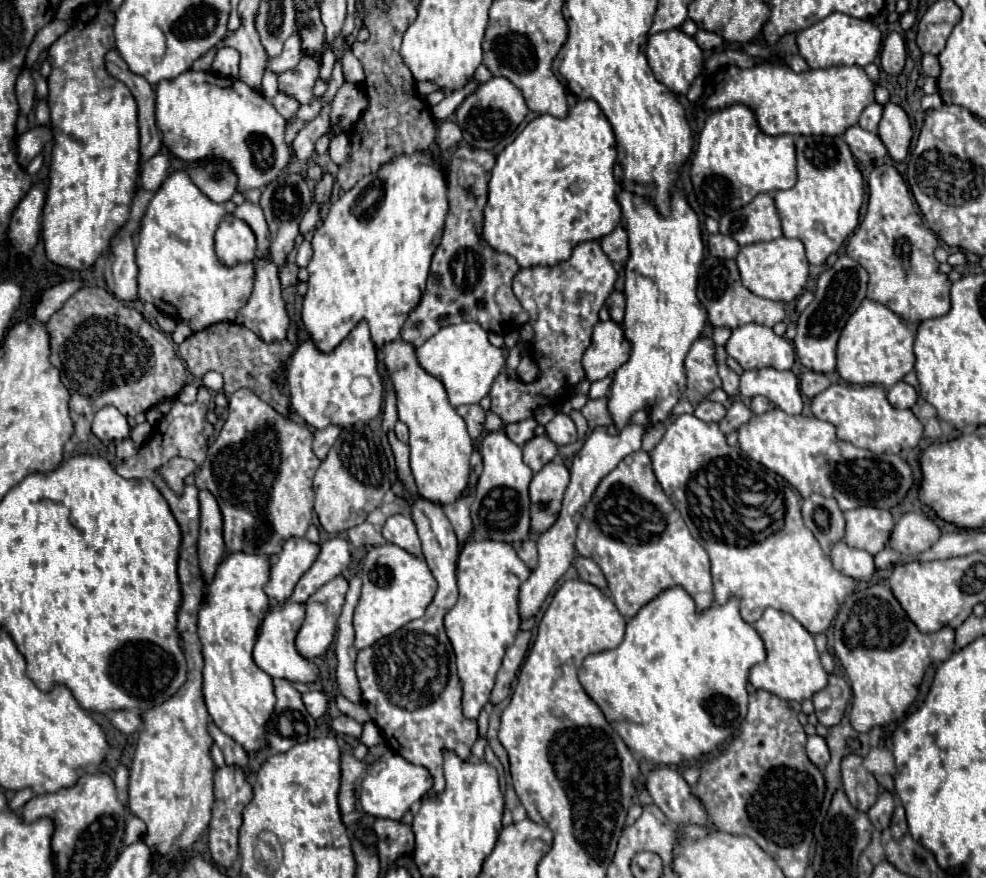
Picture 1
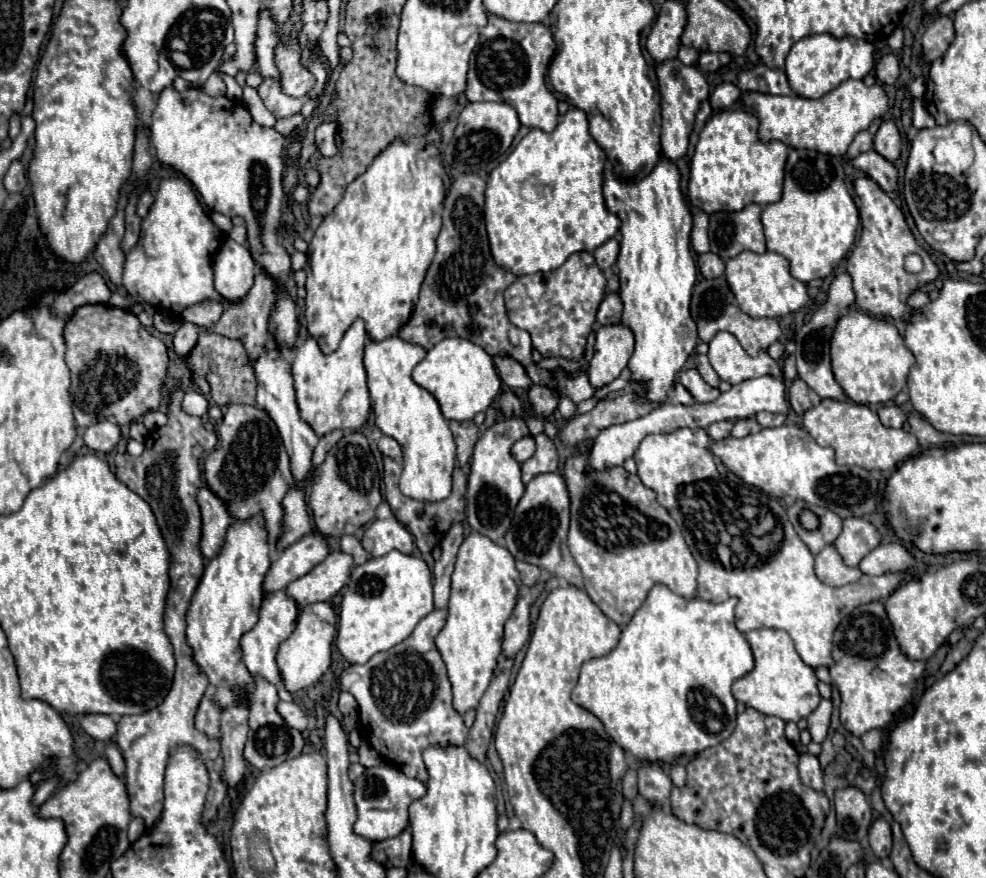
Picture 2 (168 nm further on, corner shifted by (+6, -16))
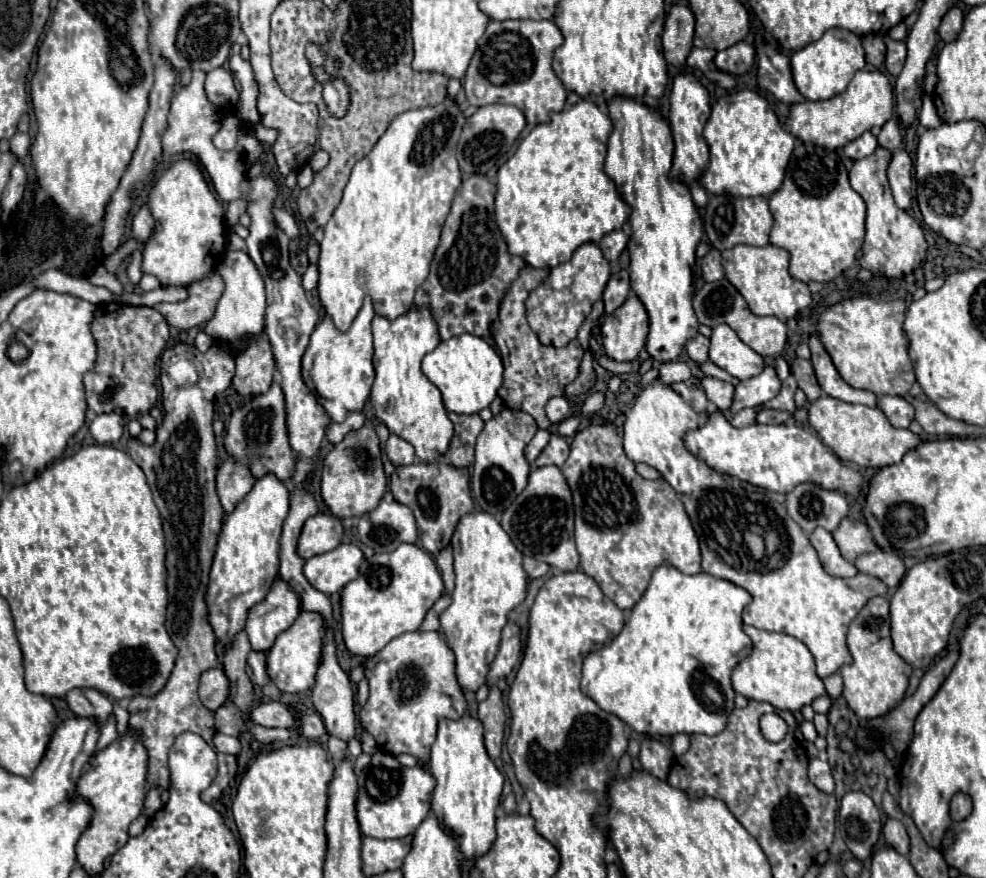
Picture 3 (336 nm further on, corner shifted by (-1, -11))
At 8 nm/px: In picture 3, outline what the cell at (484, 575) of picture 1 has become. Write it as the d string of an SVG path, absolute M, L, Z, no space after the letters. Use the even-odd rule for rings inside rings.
M473 511L459 519L451 538L455 589L451 605L441 613L441 629L447 635L447 645L457 657L457 679L463 689L477 691L487 677L489 663L495 657L501 641L501 629L507 623L507 613L513 611L527 593L527 573L523 569L523 554L503 531L499 521L485 511Z

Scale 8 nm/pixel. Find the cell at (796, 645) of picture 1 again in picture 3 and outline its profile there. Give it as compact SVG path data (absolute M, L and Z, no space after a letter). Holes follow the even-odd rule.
M743 625L743 631L753 641L753 651L741 659L733 673L731 683L735 693L741 693L747 699L771 703L775 709L797 711L803 705L809 705L815 697L825 695L825 685L815 673L815 661L811 651L795 637L785 633L773 633Z

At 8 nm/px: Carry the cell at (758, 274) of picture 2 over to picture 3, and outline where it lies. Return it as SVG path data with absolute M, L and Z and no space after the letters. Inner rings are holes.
M735 245L721 253L721 265L729 283L745 297L749 309L755 315L773 315L785 323L811 303L811 291L807 283L797 281L789 275L789 253L781 247Z

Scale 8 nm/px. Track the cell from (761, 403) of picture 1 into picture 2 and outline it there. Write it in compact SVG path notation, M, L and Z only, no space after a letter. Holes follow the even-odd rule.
M758 412L756 414L756 422L762 426L762 428L770 428L770 426L780 426L786 422L784 416L776 416L776 414L770 414L770 412Z

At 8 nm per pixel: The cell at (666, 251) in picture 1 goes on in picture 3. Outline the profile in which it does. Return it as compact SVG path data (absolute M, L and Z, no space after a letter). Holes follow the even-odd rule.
M617 97L607 103L609 117L615 125L613 135L609 137L607 145L607 159L605 159L605 173L615 181L619 195L631 205L631 225L633 225L633 237L629 239L629 255L631 255L631 291L643 301L647 313L649 313L649 339L647 339L647 353L653 361L665 363L677 359L681 349L685 347L687 339L691 335L697 335L697 319L695 311L691 307L693 297L693 271L691 265L695 265L695 249L703 235L701 217L693 205L691 193L687 185L673 181L669 177L671 161L673 161L673 137L669 123L663 119L659 109L653 109L645 103L639 103L635 99Z

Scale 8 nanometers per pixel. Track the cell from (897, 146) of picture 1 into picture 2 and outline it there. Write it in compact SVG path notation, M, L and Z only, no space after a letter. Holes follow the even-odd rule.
M884 120L874 136L874 150L882 154L888 162L896 162L902 150L902 138L892 120Z

